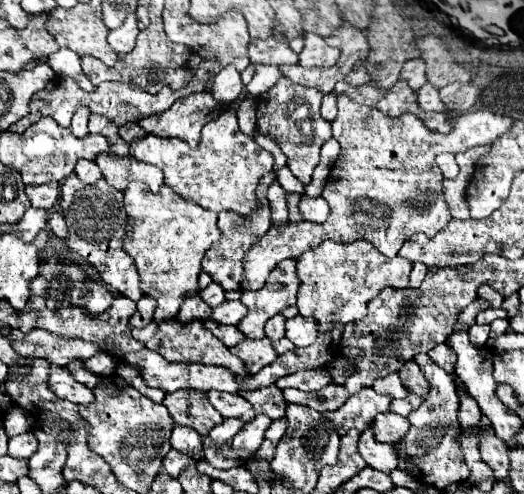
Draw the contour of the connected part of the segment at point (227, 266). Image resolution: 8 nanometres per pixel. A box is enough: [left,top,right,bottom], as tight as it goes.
[202,170,276,290]

